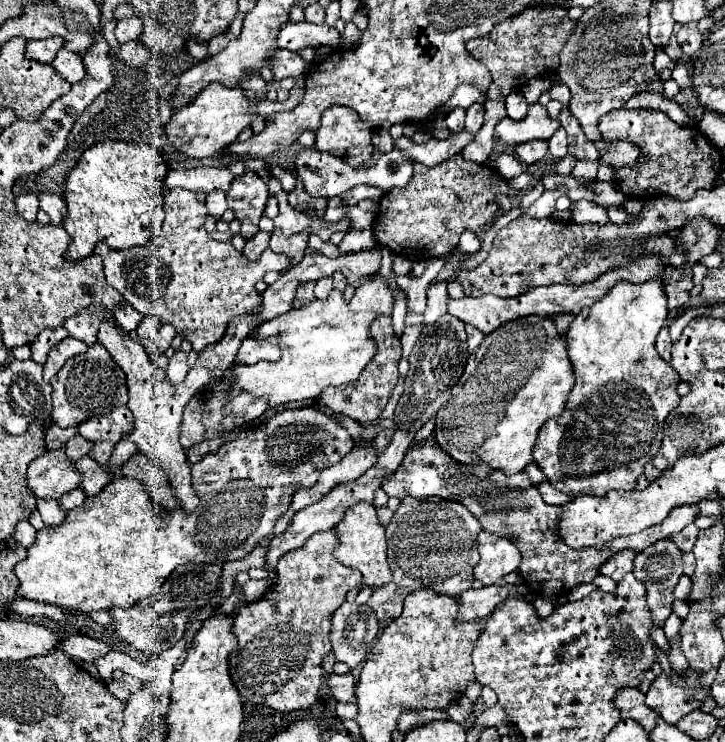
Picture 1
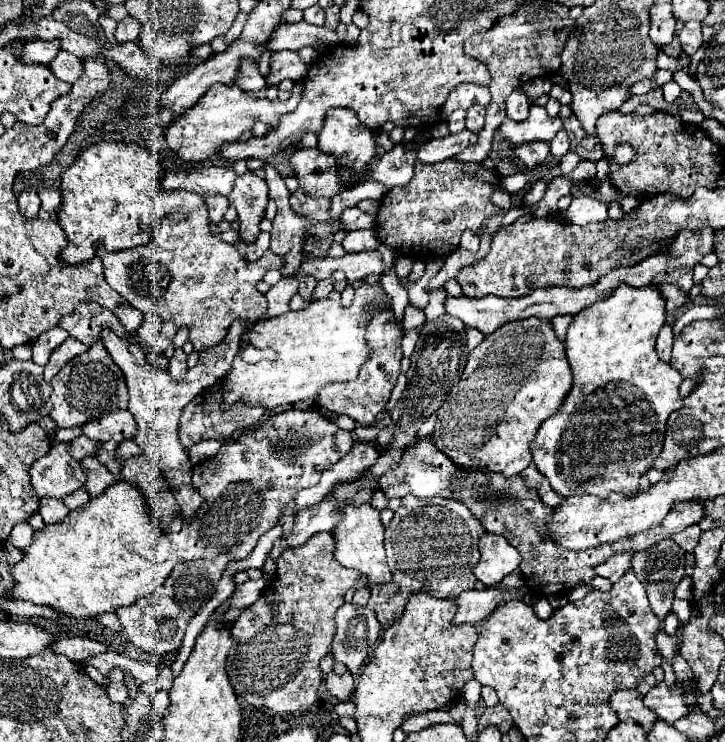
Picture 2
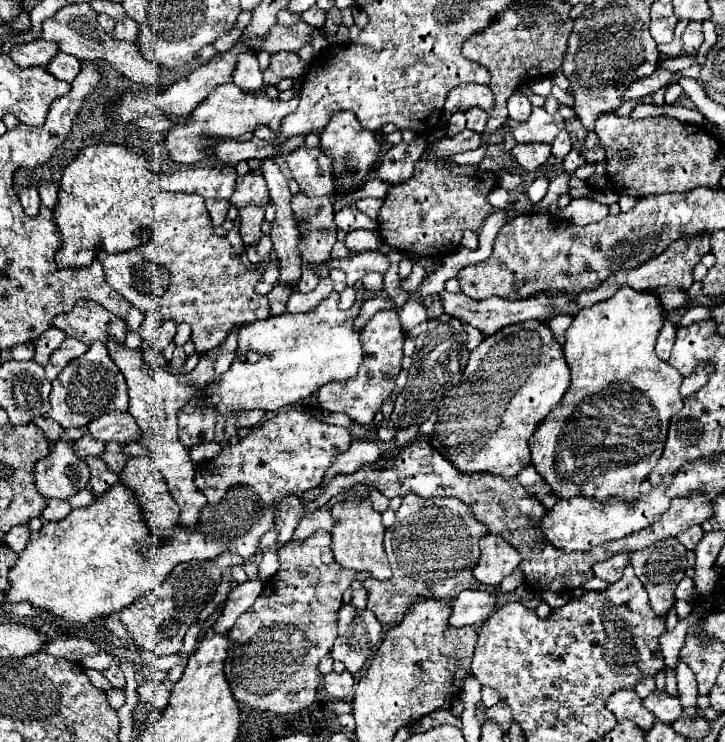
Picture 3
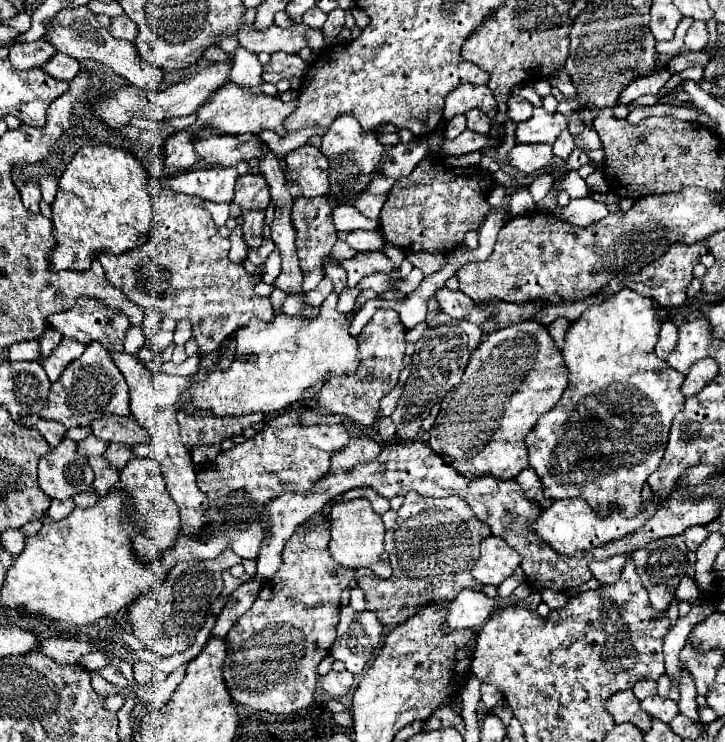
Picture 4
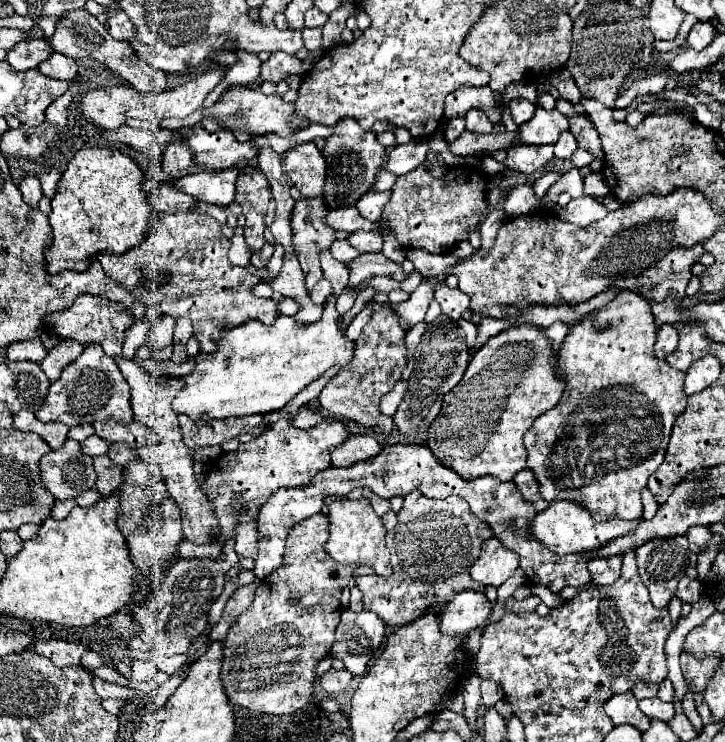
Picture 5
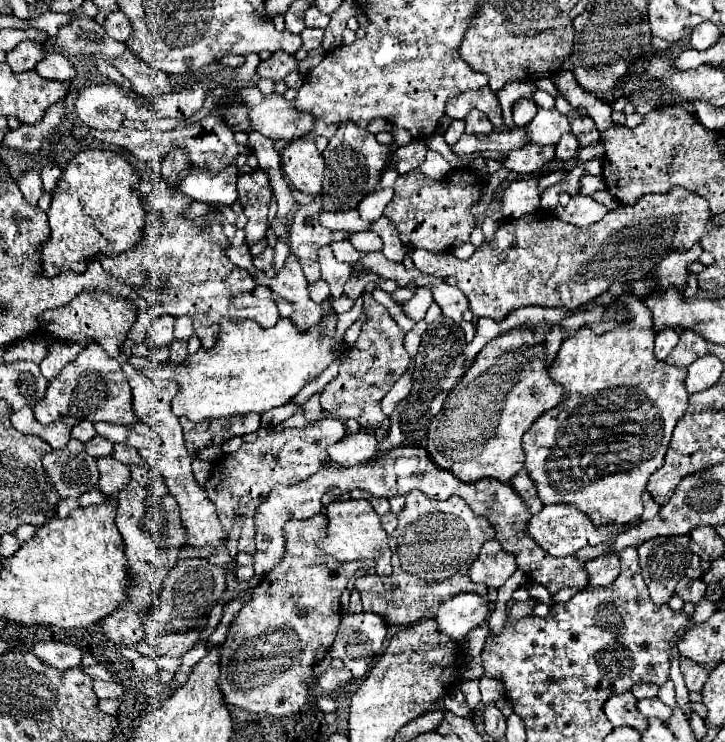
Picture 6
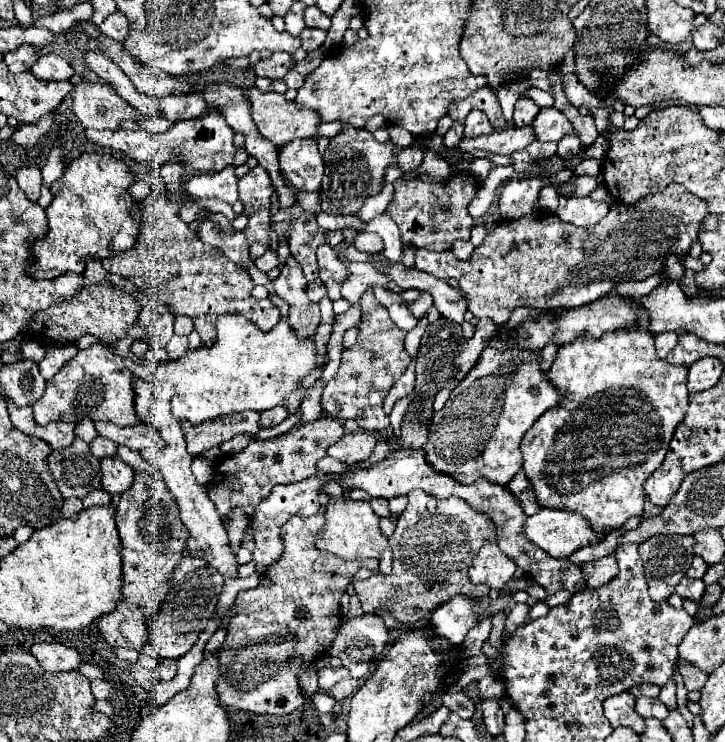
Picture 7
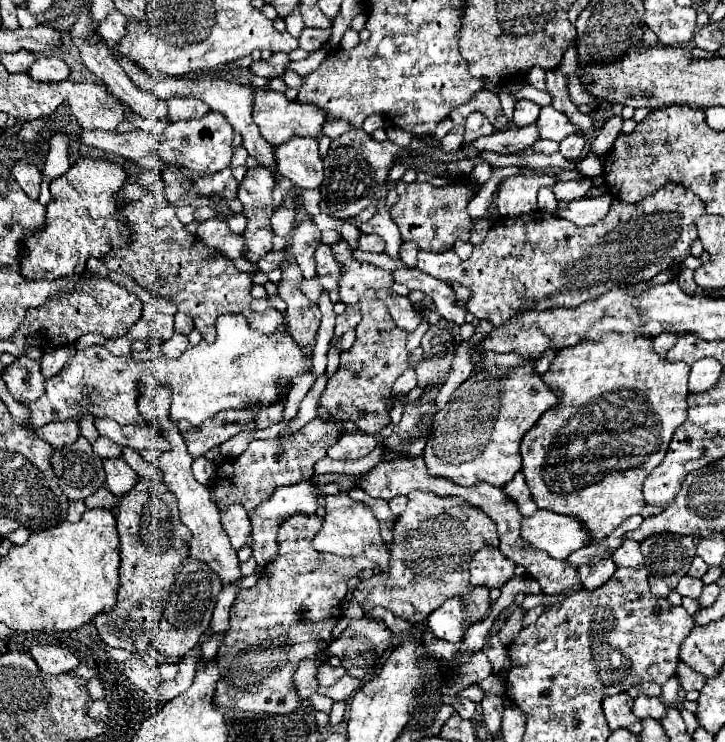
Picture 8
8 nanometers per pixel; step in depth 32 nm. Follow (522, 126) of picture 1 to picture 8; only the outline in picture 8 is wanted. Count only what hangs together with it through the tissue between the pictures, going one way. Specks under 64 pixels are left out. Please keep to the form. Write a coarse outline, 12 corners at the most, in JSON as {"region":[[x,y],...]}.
{"region":[[552,106],[540,110],[542,140],[560,142],[578,128]]}

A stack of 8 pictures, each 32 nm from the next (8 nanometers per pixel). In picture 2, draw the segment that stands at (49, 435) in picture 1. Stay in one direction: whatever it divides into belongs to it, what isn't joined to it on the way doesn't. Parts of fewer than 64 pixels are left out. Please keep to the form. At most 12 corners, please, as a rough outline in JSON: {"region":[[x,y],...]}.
{"region":[[80,428],[56,430],[50,434],[50,446],[70,442],[80,434]]}

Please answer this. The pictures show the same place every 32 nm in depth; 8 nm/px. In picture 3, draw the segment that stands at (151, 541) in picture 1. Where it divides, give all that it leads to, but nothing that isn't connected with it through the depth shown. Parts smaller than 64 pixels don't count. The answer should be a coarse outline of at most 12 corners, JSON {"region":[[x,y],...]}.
{"region":[[288,410],[198,470],[154,554],[128,486],[46,522],[6,602],[118,612],[178,562],[248,560],[352,436]]}

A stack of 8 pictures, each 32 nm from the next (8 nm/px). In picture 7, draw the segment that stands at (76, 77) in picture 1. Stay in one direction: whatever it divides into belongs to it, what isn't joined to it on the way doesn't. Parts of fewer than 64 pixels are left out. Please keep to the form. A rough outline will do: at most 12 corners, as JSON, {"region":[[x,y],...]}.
{"region":[[48,54],[32,68],[40,80],[70,80],[74,68],[62,56]]}

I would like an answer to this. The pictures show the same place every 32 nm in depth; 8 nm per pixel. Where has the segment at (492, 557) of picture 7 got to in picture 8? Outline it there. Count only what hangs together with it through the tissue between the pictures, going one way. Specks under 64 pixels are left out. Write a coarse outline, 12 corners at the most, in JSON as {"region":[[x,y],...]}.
{"region":[[494,546],[470,562],[470,584],[502,588],[516,564]]}

